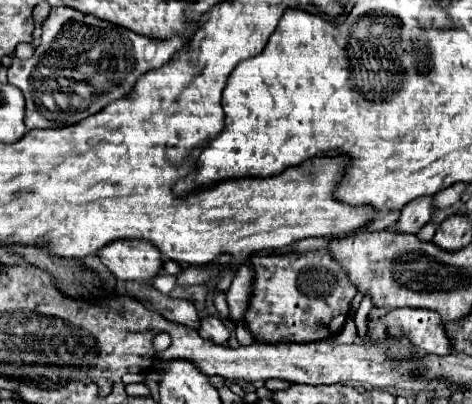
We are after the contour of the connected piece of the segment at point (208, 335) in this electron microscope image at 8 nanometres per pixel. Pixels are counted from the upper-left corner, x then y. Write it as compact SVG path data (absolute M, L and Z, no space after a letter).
M206 316L200 320L200 328L198 334L206 340L214 340L216 344L224 344L228 340L228 328L224 326L224 322L216 316Z

